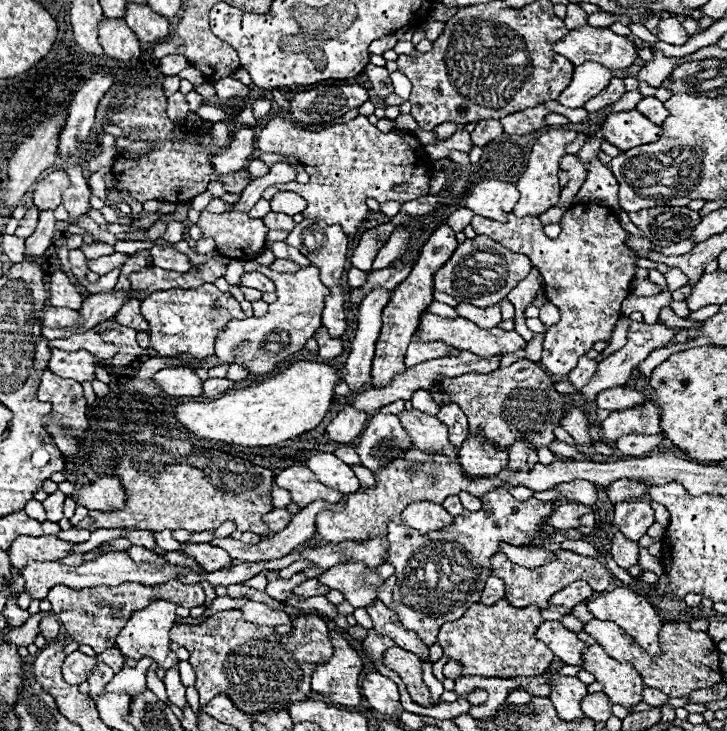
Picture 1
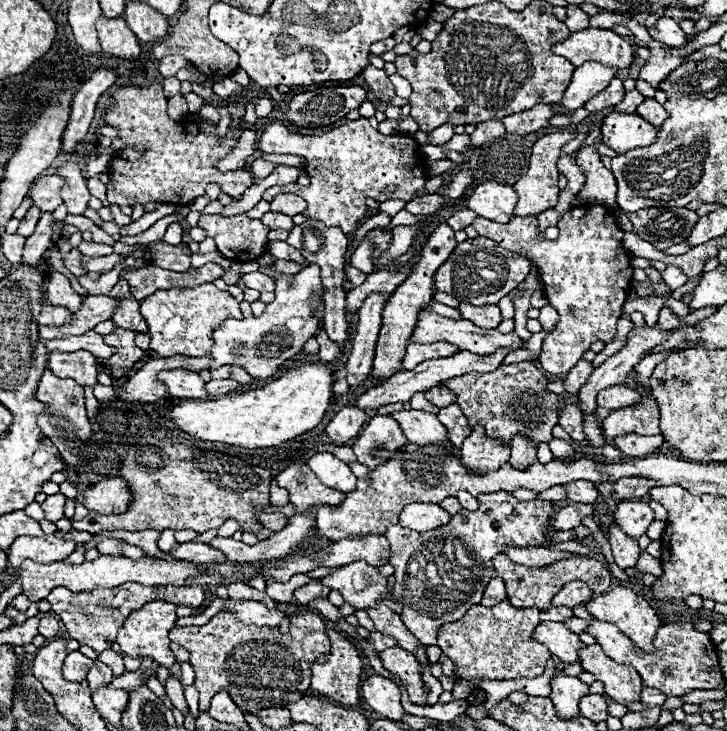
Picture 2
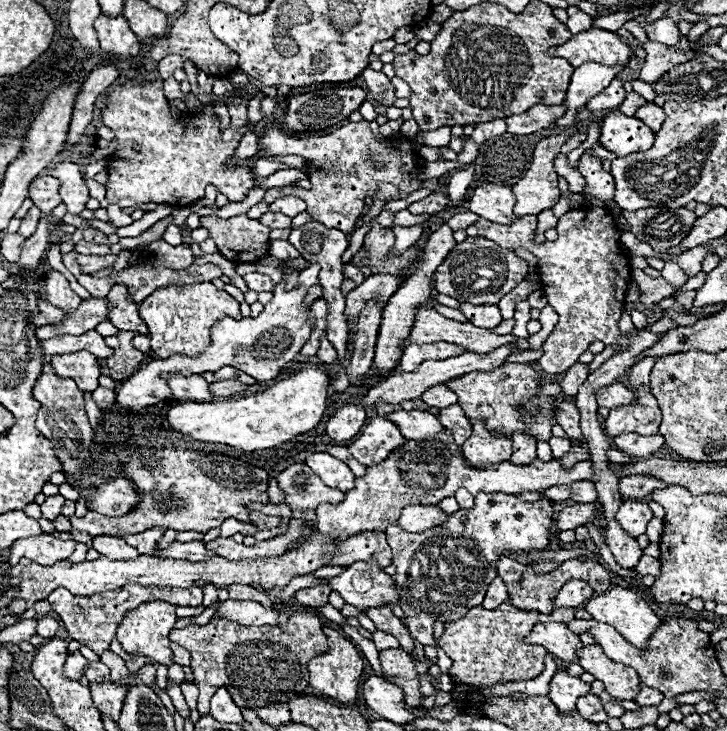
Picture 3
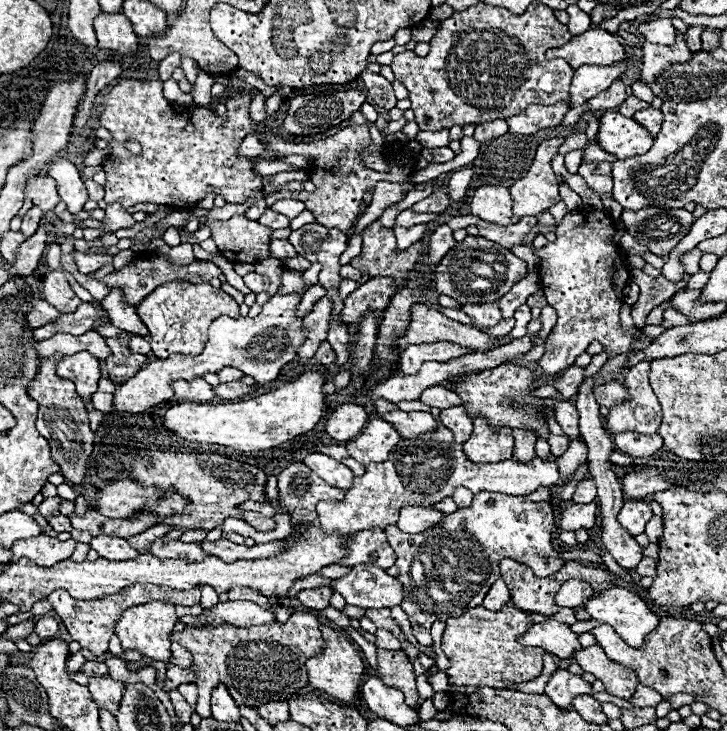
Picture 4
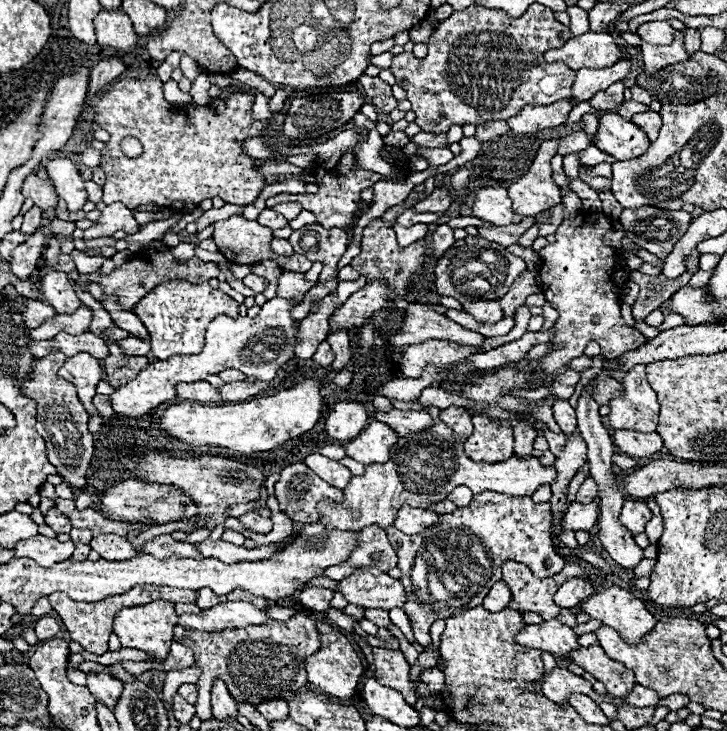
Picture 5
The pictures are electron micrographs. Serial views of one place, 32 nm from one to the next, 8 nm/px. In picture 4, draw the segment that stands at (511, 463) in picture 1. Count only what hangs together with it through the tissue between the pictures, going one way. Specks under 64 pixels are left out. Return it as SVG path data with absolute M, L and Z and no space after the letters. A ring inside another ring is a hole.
M514 430L514 460L534 460L536 452L534 452L534 444L536 444L536 434L528 432L528 430Z

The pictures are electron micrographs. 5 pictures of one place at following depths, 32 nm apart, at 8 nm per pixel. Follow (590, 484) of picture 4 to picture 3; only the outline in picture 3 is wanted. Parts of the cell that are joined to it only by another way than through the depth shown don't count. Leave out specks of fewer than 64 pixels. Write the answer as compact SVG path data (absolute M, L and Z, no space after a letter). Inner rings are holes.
M578 480L576 484L570 484L570 500L574 502L596 502L598 494L596 494L596 488L594 488L594 482L590 480Z

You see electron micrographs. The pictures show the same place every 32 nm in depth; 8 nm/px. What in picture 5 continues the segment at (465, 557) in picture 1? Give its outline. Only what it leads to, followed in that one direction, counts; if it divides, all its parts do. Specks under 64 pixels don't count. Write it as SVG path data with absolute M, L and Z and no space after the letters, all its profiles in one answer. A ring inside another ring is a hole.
M474 494L470 506L456 508L450 514L442 514L438 524L434 524L432 528L428 528L416 536L408 536L408 534L400 532L398 528L388 526L386 534L388 534L392 548L398 554L398 568L402 572L400 580L406 586L404 588L406 590L404 612L410 616L416 642L422 646L430 646L432 644L430 626L434 620L446 620L450 616L458 616L460 612L466 612L468 608L482 604L482 600L490 592L492 584L502 578L500 566L506 560L530 566L532 574L540 576L540 578L548 578L548 576L554 576L556 572L560 572L560 568L564 568L566 562L554 550L550 528L552 528L550 504L532 502L526 496L506 496L506 494ZM414 566L420 566L420 570L426 568L426 574L412 574Z

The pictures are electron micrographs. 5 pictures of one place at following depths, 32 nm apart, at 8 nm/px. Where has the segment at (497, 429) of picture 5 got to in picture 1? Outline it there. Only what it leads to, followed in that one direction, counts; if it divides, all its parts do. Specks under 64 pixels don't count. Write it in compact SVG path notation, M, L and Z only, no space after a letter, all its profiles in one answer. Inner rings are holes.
M480 436L464 440L458 452L460 466L468 478L484 478L500 472L508 466L508 452L494 448L494 444L482 440Z

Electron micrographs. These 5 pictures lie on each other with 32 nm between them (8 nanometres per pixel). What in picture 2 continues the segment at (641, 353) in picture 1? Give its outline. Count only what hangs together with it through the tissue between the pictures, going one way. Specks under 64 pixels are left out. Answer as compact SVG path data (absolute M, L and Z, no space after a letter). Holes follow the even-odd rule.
M632 326L630 334L628 334L626 346L624 346L620 352L616 352L614 356L606 358L606 360L592 372L592 376L588 378L588 382L580 388L578 396L580 396L580 410L582 410L582 414L584 414L584 432L586 432L588 444L590 444L592 448L598 448L598 446L608 444L608 440L602 436L602 430L600 430L600 426L598 426L598 422L596 422L596 416L594 416L594 410L596 410L596 394L598 394L600 390L604 390L604 388L610 388L610 386L616 386L616 384L624 384L624 382L630 378L632 368L634 368L644 356L648 356L648 352L650 352L656 344L662 344L662 340L668 340L668 330L658 330L658 328L654 328L654 326Z

